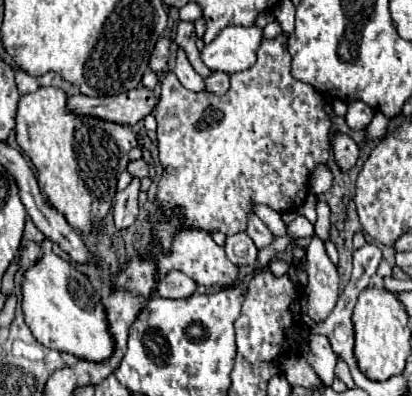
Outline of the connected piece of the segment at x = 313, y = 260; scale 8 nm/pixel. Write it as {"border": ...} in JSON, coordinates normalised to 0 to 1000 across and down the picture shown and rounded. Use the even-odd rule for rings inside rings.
{"border":[[[769,593],[755,598],[755,614],[745,624],[745,689],[750,715],[735,735],[745,755],[745,790],[765,811],[784,811],[789,795],[808,785],[808,765],[823,750],[823,699],[818,674],[794,649],[784,609]],[[765,780],[774,790],[765,790]]]}

